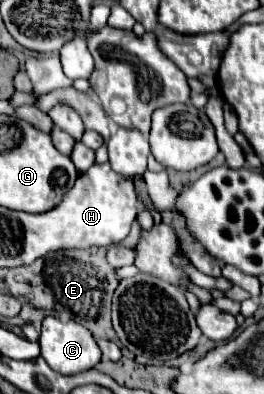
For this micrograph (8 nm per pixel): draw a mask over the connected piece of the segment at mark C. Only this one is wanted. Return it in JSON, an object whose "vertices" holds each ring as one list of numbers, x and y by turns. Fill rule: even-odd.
{"vertices":[[47,316,47,318,43,320,39,344,41,344,41,356,45,358,45,362,47,362,55,372,61,372,61,374,65,374,65,376,77,374,77,372,83,372,83,370,89,370,89,368,93,368,93,366,101,360,101,350,99,350,99,346,97,346,97,342,93,340,91,332,89,332,83,324,79,324,79,322,75,322,75,320,61,322,59,318]]}

